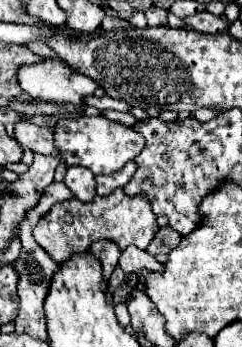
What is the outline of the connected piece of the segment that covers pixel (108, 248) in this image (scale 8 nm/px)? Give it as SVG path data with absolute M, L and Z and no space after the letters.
M99 240L95 242L95 246L89 248L89 252L101 262L101 268L103 268L103 280L109 280L109 276L113 274L115 266L117 266L117 260L119 260L119 248L117 244L109 242L109 240Z

